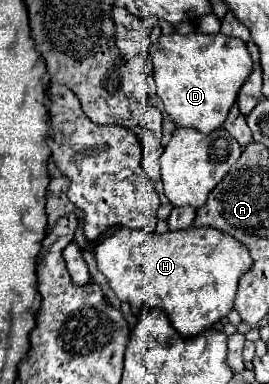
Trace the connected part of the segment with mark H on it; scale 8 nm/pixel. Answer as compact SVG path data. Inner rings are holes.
M191 226L177 232L169 230L165 234L119 228L113 236L105 238L97 246L95 258L99 272L109 280L109 286L119 296L119 300L131 304L133 314L139 316L149 308L159 308L169 316L173 328L185 338L209 330L215 322L219 322L233 310L239 278L253 266L249 250L239 240L209 226L205 228Z

